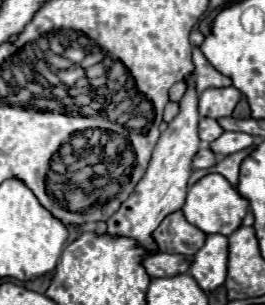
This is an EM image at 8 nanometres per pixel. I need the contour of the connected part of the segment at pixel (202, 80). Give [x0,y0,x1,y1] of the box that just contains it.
[193,47,231,93]

